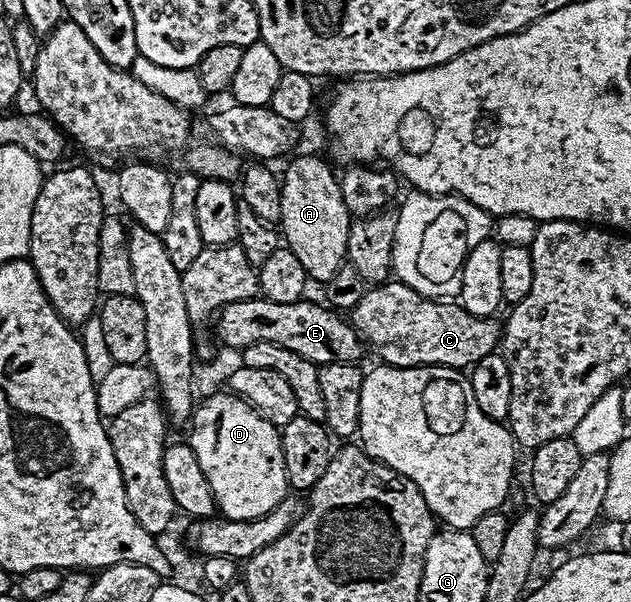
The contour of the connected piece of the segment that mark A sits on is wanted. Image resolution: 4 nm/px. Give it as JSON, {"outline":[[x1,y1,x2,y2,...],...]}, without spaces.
{"outline":[[298,155,281,175,281,235,285,246,301,261,308,280,325,285,346,260,353,216,345,209,336,172,331,172,330,165,315,155]]}

